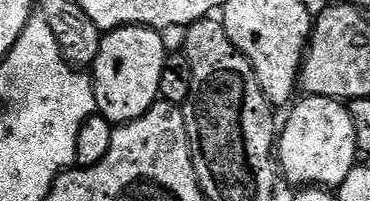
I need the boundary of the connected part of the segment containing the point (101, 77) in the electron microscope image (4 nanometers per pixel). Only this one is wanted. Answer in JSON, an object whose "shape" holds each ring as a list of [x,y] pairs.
{"shape":[[[123,26],[102,35],[103,43],[97,52],[93,67],[95,83],[95,109],[113,124],[126,124],[140,118],[159,98],[161,68],[165,64],[169,50],[163,47],[164,35],[147,26]]]}

